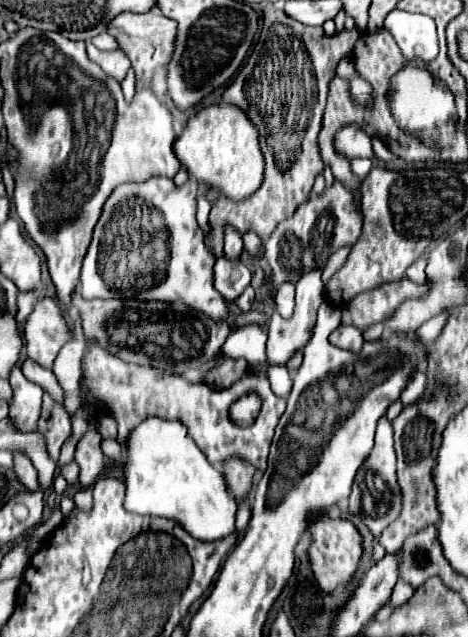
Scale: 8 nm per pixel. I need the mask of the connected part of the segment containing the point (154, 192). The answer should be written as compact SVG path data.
M154 176L142 184L118 186L108 202L104 204L102 216L94 228L94 238L84 258L80 276L80 294L86 300L92 298L114 298L114 292L124 296L130 294L136 300L156 302L182 302L196 312L212 316L212 320L228 318L228 302L216 292L213 282L213 266L216 258L204 244L204 232L196 222L196 192L198 182L190 176L184 186L176 186L170 178Z

